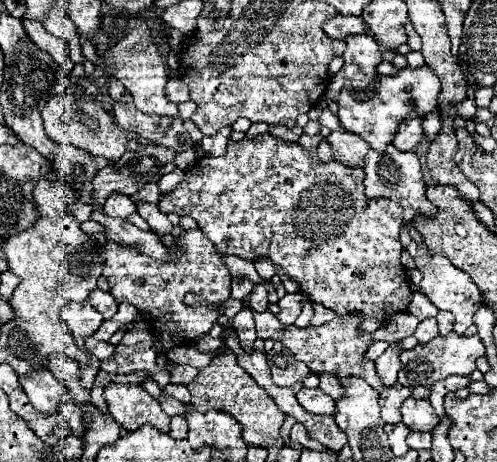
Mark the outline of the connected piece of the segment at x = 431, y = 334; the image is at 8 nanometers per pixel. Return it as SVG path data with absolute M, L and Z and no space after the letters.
M433 317L421 321L415 329L415 337L419 343L429 343L431 339L435 339L437 337L437 321Z

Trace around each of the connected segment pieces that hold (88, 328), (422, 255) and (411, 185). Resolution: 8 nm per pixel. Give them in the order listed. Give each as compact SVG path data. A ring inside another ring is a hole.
M89 301L69 303L63 309L63 319L67 321L73 337L89 337L103 323L103 315L95 307L91 307Z
M421 245L417 255L415 255L415 265L417 269L423 273L421 279L421 293L427 295L427 299L443 311L449 311L455 315L455 333L463 335L463 331L473 323L473 315L475 311L481 307L481 291L477 289L477 285L467 277L467 273L459 271L457 267L453 267L449 263L449 259L445 259L445 255L429 255L427 247Z
M389 145L385 151L375 151L371 149L369 155L365 157L365 195L369 199L391 199L397 201L403 207L403 219L405 225L411 225L415 215L425 215L425 217L435 217L437 209L433 207L433 203L425 197L425 183L423 183L423 175L421 175L421 165L419 165L419 157L409 151L409 153L401 153L399 149L395 149L393 145Z

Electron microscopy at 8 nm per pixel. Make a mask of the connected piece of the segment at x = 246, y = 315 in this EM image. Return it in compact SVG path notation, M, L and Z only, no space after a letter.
M243 309L235 315L235 319L231 321L231 327L235 329L239 343L243 343L243 347L253 347L257 335L255 335L255 323L253 323L253 311L251 309Z

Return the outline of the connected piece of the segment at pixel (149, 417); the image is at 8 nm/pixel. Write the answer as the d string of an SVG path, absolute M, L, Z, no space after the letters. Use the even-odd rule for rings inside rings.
M111 383L103 395L107 399L113 419L123 429L135 431L137 427L149 423L161 433L169 433L171 417L161 409L159 401L153 399L143 387Z

